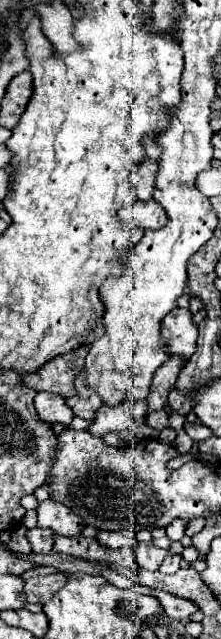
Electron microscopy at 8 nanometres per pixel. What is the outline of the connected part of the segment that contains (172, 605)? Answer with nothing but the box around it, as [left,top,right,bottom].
[149,591,197,621]

